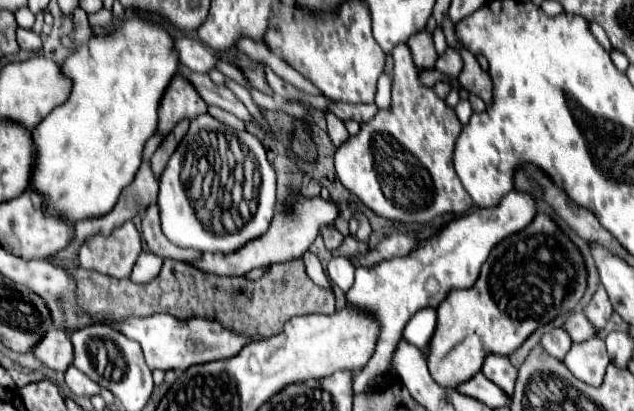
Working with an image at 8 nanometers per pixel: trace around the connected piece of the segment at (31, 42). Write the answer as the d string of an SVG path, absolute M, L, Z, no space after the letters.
M26 28L16 30L16 42L22 50L28 50L28 52L38 52L42 48L40 36L34 34L32 30L26 30Z

